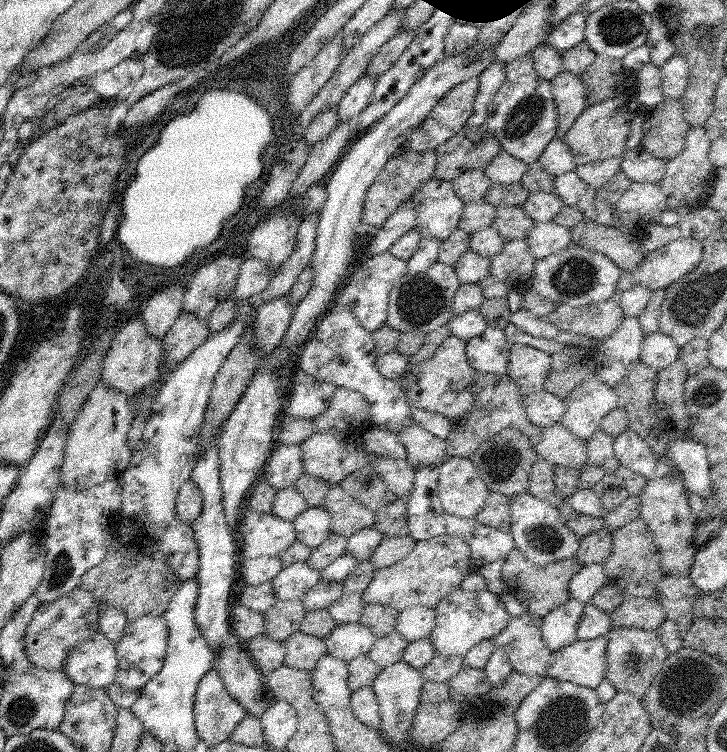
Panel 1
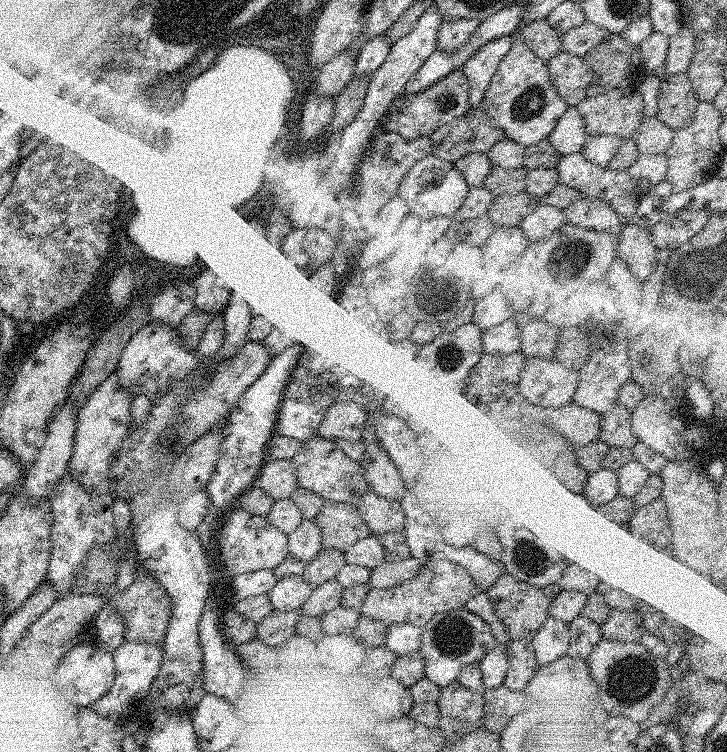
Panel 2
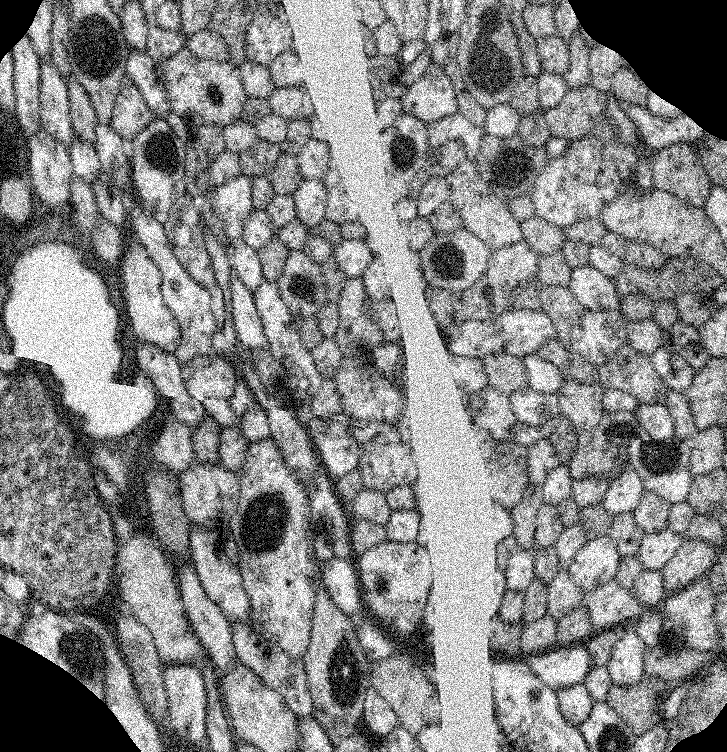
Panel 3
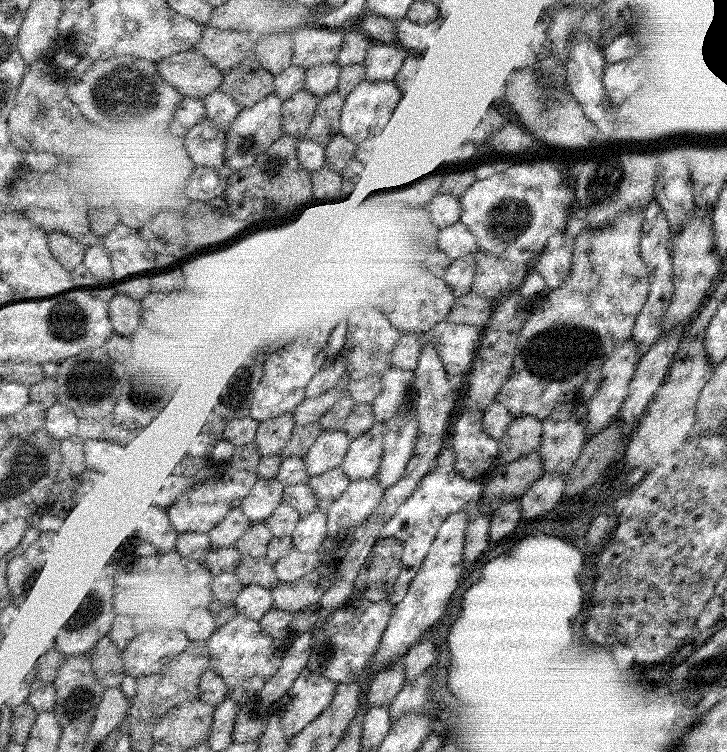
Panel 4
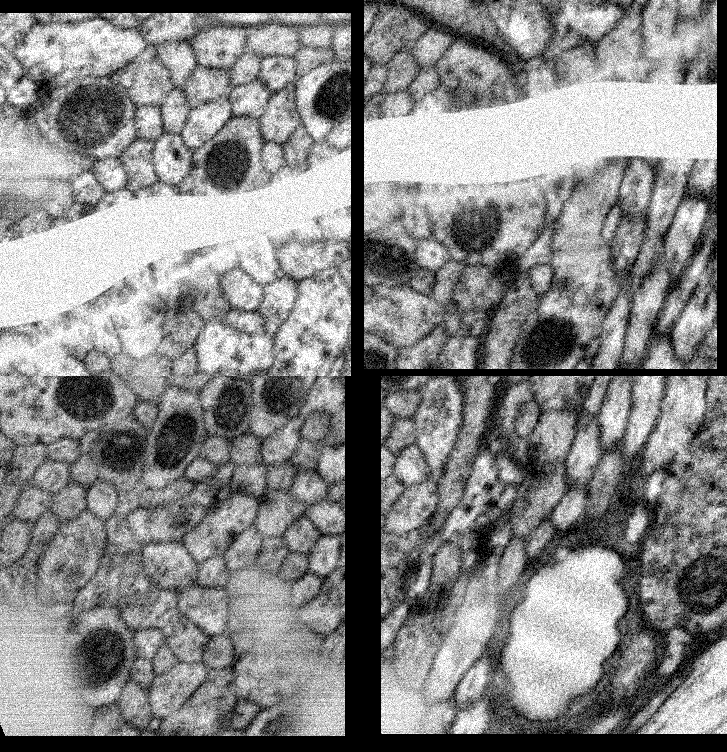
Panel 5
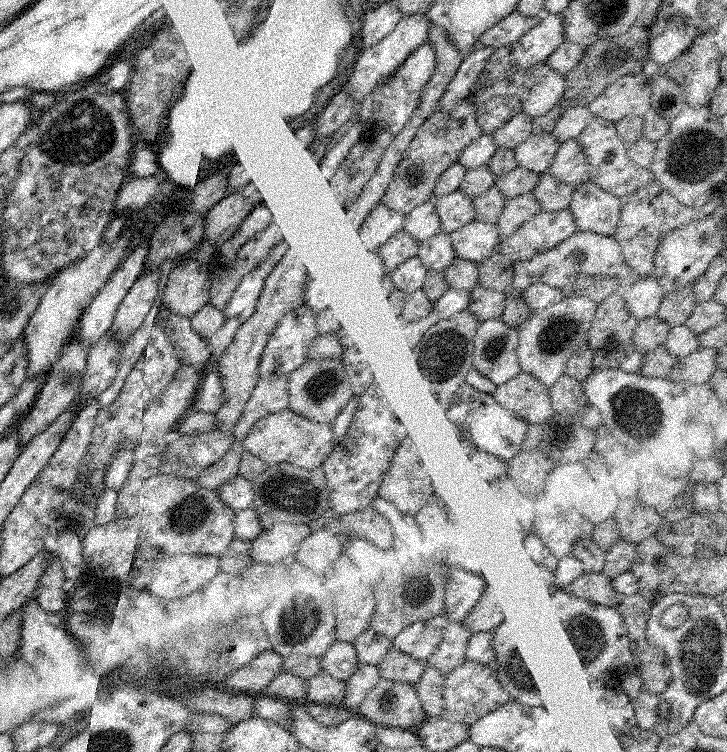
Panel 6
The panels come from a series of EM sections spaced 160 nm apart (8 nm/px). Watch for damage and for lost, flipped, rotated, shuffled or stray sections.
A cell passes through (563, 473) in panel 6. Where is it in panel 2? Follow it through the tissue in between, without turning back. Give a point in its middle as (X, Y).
(601, 487)

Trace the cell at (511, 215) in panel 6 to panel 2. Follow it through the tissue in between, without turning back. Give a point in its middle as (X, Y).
(544, 221)

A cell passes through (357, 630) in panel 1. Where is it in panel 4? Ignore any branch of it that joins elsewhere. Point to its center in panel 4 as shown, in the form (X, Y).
(366, 107)

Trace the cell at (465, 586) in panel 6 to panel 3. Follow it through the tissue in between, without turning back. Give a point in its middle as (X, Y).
(659, 421)

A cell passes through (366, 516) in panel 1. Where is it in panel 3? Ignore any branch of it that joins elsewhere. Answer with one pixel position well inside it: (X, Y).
(504, 479)

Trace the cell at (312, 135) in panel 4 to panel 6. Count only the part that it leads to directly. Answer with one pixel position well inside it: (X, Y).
(352, 613)

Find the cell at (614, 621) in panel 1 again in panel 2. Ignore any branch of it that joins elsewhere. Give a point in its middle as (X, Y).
(622, 625)

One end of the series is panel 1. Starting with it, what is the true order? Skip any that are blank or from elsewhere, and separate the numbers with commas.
1, 2, 3, 4, 5, 6

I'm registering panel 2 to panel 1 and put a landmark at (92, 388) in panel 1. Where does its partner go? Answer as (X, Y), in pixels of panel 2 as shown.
(88, 407)

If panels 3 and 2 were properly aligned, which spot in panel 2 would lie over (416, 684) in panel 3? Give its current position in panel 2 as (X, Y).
(162, 620)

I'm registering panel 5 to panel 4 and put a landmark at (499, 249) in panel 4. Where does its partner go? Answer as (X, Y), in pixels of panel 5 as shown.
(468, 258)

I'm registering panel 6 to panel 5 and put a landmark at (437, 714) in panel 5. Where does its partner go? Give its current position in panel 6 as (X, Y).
(410, 21)

